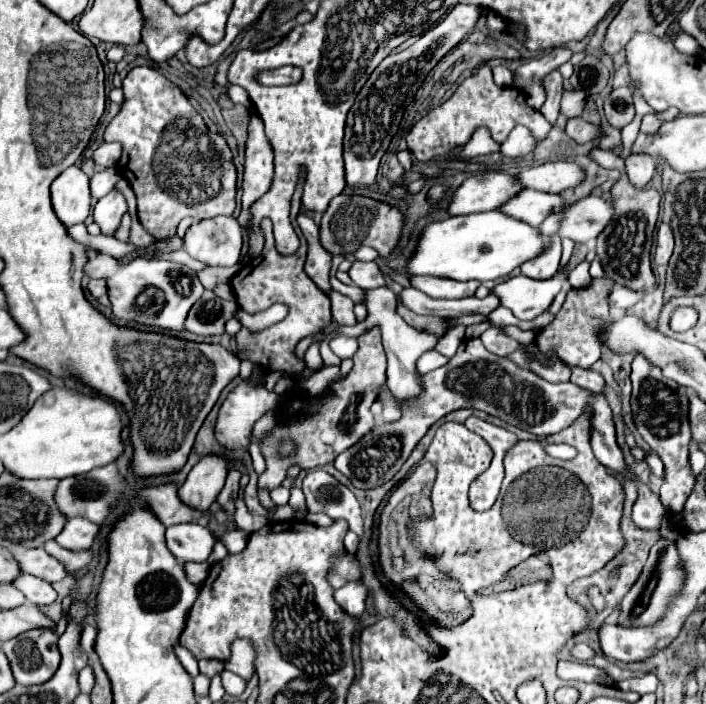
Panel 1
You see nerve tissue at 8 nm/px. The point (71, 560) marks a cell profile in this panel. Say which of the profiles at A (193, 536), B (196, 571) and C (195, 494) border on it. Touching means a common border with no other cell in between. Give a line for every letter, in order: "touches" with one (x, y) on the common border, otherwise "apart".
A: apart
B: apart
C: apart

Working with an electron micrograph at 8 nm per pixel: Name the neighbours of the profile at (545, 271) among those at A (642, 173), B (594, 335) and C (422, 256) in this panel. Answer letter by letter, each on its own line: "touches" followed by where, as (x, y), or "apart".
A: apart
B: apart
C: touches (538, 255)

